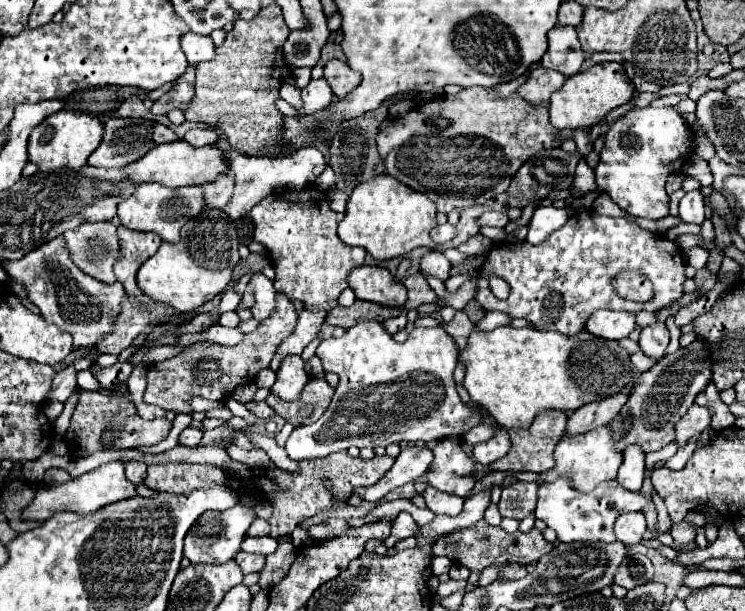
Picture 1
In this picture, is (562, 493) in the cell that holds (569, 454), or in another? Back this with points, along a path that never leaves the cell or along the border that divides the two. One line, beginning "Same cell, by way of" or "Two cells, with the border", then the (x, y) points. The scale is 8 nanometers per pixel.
Two cells, with the border (540, 484), (552, 483), (561, 477), (565, 477), (573, 489), (581, 493), (590, 493), (605, 481), (616, 480)

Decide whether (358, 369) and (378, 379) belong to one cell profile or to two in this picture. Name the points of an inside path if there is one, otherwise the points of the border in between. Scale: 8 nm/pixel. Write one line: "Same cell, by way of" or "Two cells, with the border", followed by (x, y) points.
Same cell, by way of (369, 375)

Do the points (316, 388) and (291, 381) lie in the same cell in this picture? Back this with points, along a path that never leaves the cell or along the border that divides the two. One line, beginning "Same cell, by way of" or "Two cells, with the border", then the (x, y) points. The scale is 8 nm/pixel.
Two cells, with the border (270, 394), (276, 395), (283, 401), (298, 401), (302, 397), (305, 385), (311, 378)

